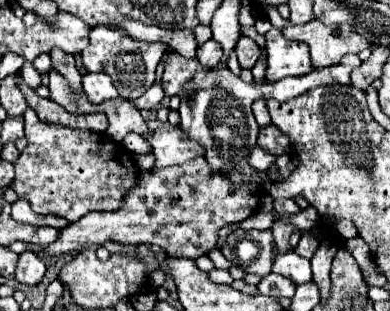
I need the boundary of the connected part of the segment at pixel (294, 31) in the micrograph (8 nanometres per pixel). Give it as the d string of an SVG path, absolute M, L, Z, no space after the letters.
M313 19L311 23L299 27L287 27L283 29L283 35L291 41L309 45L313 67L338 65L347 53L359 54L370 47L369 41L357 35L351 27L347 25L327 27L319 19Z

